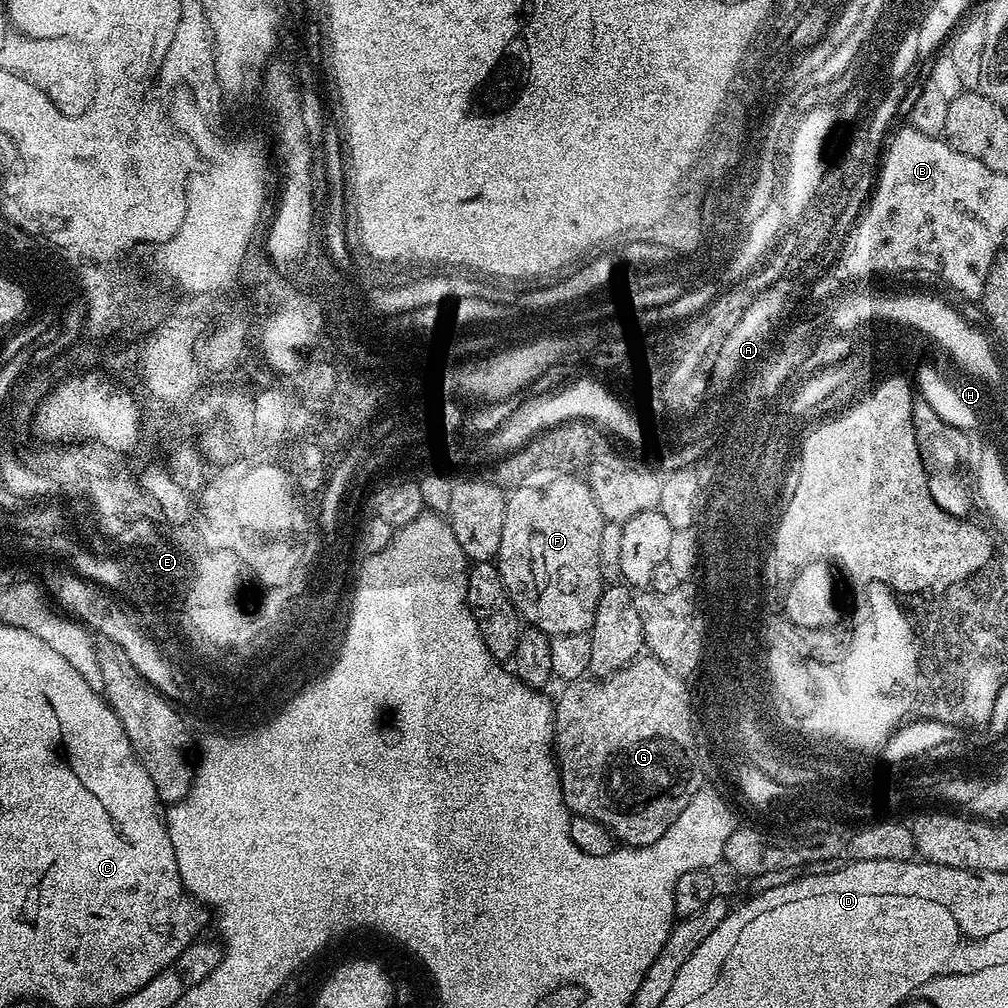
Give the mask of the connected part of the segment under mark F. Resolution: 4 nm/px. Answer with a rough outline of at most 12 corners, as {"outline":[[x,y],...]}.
{"outline":[[589,481],[517,484],[494,559],[549,637],[588,632],[606,521]]}

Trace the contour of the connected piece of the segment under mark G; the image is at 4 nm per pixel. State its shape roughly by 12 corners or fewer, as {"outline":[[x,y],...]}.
{"outline":[[644,654],[554,700],[569,813],[696,766],[683,682]]}

